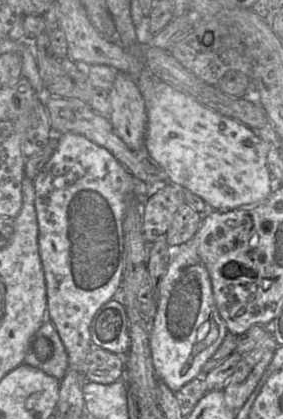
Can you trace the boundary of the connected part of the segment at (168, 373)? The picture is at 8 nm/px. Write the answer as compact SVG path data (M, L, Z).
M192 239L172 249L171 261L160 283L149 343L158 380L175 393L203 375L203 366L220 347L228 330L215 304L210 275Z

